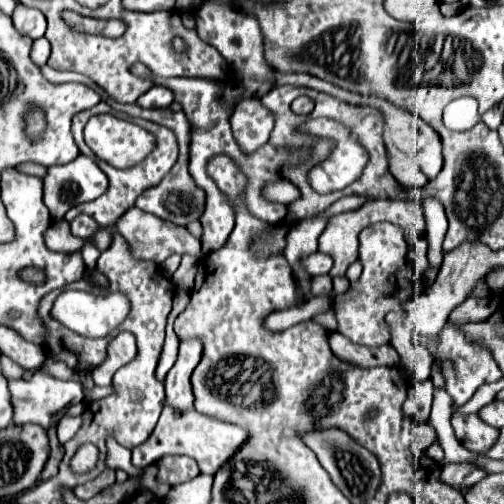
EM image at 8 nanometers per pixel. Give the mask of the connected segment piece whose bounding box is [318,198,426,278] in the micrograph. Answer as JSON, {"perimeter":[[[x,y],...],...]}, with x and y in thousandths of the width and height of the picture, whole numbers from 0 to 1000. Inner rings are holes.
{"perimeter":[[[754,393],[754,397],[738,397],[738,401],[726,401],[718,413],[710,417],[698,417],[698,421],[679,421],[679,425],[667,425],[655,433],[655,444],[647,448],[647,456],[639,460],[635,476],[631,476],[631,496],[659,508],[663,512],[663,532],[655,536],[655,548],[679,548],[687,540],[687,532],[710,516],[710,492],[714,492],[714,480],[710,480],[710,464],[746,444],[746,440],[774,440],[774,444],[786,444],[786,448],[798,448],[802,460],[806,460],[806,472],[810,472],[810,484],[821,488],[821,480],[845,460],[845,440],[841,440],[841,421],[837,421],[837,409],[833,401],[825,397],[778,397],[778,393]]]}

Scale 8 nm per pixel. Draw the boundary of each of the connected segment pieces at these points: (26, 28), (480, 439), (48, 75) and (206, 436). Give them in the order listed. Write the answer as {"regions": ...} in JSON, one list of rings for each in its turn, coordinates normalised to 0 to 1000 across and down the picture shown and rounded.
{"regions":[[[[48,8],[32,12],[32,20],[24,28],[24,44],[40,67],[60,71],[63,79],[83,75],[91,63],[91,36],[83,32],[83,24],[56,16]]],[[[901,821],[893,837],[897,837],[897,849],[905,857],[909,877],[937,897],[968,893],[980,881],[980,873],[988,869],[988,853],[960,841],[948,829],[948,821],[929,821],[929,825]]],[[[95,127],[83,131],[83,147],[87,147],[91,159],[111,163],[111,167],[119,167],[119,163],[163,163],[163,167],[183,167],[183,159],[179,159],[175,151],[163,151],[163,147],[151,147],[151,143],[119,143],[119,139],[99,135]]],[[[325,806],[321,825],[306,857],[298,861],[298,869],[286,881],[266,889],[262,917],[278,929],[290,929],[294,921],[313,917],[321,905],[369,901],[393,917],[401,940],[429,940],[429,933],[484,881],[484,873],[488,873],[488,853],[472,841],[437,837],[437,833],[425,833],[421,825],[401,825],[389,813],[377,813],[361,829],[349,829],[345,813],[337,806]]]]}

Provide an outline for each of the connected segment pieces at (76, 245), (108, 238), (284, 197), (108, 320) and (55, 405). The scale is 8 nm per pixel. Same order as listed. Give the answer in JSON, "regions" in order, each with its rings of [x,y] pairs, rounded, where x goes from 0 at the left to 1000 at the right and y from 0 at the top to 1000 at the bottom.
{"regions":[[[[115,437],[115,440],[107,440],[107,448],[95,452],[91,484],[111,500],[155,500],[167,480],[155,476],[151,468],[143,468],[131,437]]],[[[198,452],[198,460],[187,468],[187,484],[198,496],[214,496],[218,484],[222,484],[222,460],[214,452]]],[[[556,357],[544,365],[532,365],[524,373],[524,385],[532,397],[540,401],[560,401],[560,405],[579,405],[583,397],[591,397],[595,377],[583,373],[583,365],[575,365],[571,357]]],[[[127,579],[113,589],[101,615],[107,635],[147,655],[151,663],[167,671],[210,671],[222,655],[230,655],[242,643],[242,635],[250,635],[258,619],[258,595],[254,587],[242,587],[242,579]]],[[[83,734],[67,738],[67,746],[60,754],[16,754],[16,762],[20,762],[20,778],[24,778],[24,802],[28,802],[28,841],[67,837],[67,841],[79,841],[83,849],[99,849],[103,841],[111,841],[123,829],[123,821],[135,806],[155,802],[167,790],[155,758],[119,754]]]]}

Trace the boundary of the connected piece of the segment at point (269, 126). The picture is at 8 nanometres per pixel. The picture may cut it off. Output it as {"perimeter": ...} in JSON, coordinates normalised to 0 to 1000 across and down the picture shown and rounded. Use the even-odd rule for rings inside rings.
{"perimeter":[[[492,194],[468,210],[456,246],[468,282],[496,306],[532,282],[536,258],[544,258],[544,226],[512,194]]]}

